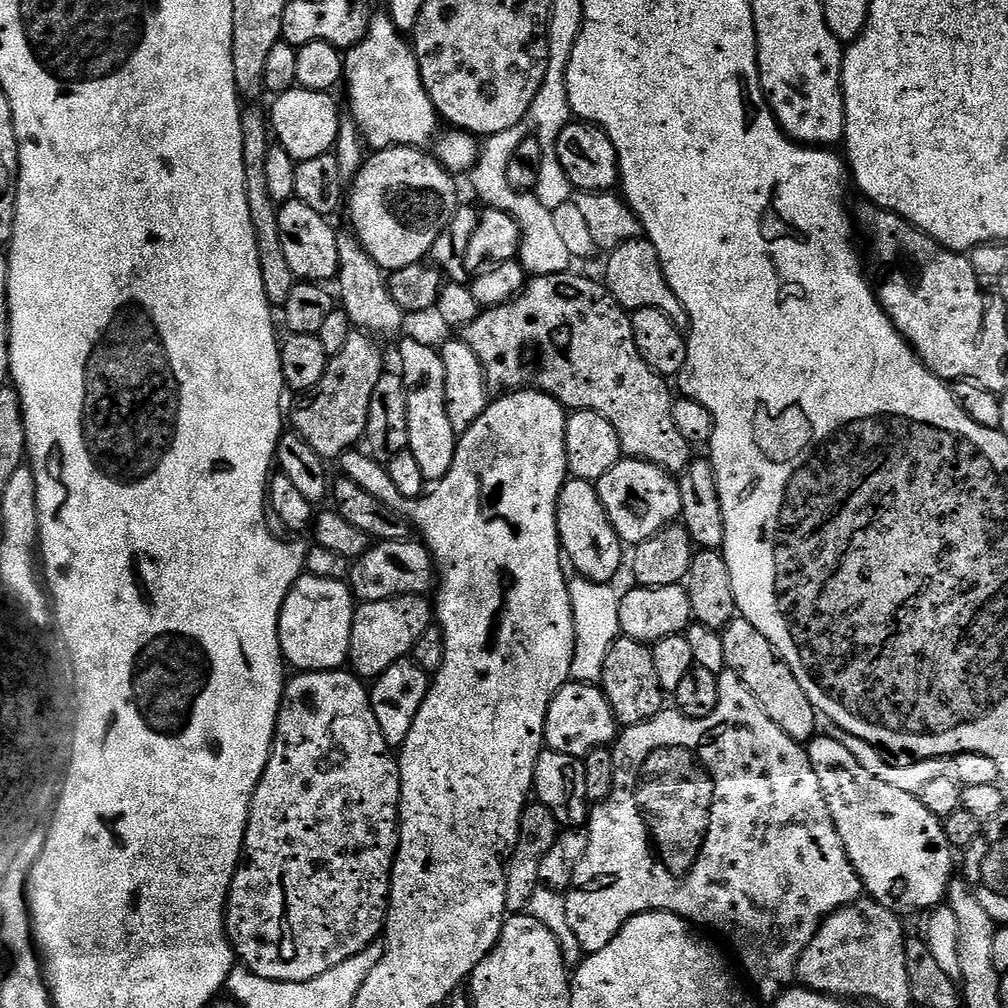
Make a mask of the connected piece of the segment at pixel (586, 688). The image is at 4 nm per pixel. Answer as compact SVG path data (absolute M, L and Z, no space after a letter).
M569 682L554 694L550 710L546 710L544 742L547 751L583 758L596 748L609 747L617 736L616 715L612 713L610 702L604 697L603 688L596 684Z

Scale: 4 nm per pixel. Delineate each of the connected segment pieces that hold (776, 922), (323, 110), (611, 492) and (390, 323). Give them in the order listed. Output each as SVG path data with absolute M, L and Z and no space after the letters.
M724 670L719 673L719 678L720 701L714 714L695 720L678 711L665 710L645 724L624 728L619 733L612 748L614 790L610 790L610 798L589 811L586 825L588 845L578 871L574 874L574 882L565 895L566 915L575 937L588 954L602 950L602 946L606 946L620 933L627 920L633 920L643 912L672 912L688 921L689 925L701 924L704 928L713 928L740 951L740 964L756 987L755 995L761 1001L764 999L765 1002L771 1002L793 987L800 959L804 957L814 934L818 934L824 919L839 908L861 899L862 885L860 875L856 873L846 854L846 846L842 846L842 838L838 838L834 818L830 818L830 810L826 806L822 786L818 786L818 774L814 774L812 757L808 755L807 747L782 734L782 730L778 730L778 726L770 722L766 710L762 710L762 706L741 682L738 674Z
M297 86L273 99L276 101L272 104L272 112L270 108L270 128L275 143L284 148L292 160L299 162L318 158L335 149L342 113L334 97L332 92L306 90Z
M622 458L595 485L610 522L625 545L646 542L646 538L654 538L654 534L680 520L682 494L677 477L648 460Z
M352 230L337 231L338 254L340 255L340 270L338 273L338 285L340 284L340 296L338 292L338 304L346 310L353 329L369 333L377 338L392 336L406 320L406 314L390 298L388 289L388 276L383 268L370 258L356 232Z

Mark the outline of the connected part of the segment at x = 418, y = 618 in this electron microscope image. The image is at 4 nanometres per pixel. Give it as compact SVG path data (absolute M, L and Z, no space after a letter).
M395 596L389 600L370 600L361 603L354 614L350 634L348 659L351 671L361 678L375 678L382 675L390 666L394 666L394 662L405 659L418 642L418 638L422 638L422 630L426 630L429 624L433 623L434 608L426 601L424 596Z

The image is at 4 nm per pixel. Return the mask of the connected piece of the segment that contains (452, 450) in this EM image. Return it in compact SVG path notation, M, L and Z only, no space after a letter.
M404 340L400 344L400 368L406 390L407 451L414 454L425 481L438 482L454 462L458 439L454 426L450 426L450 414L446 414L446 366L442 366L435 347L420 340Z

